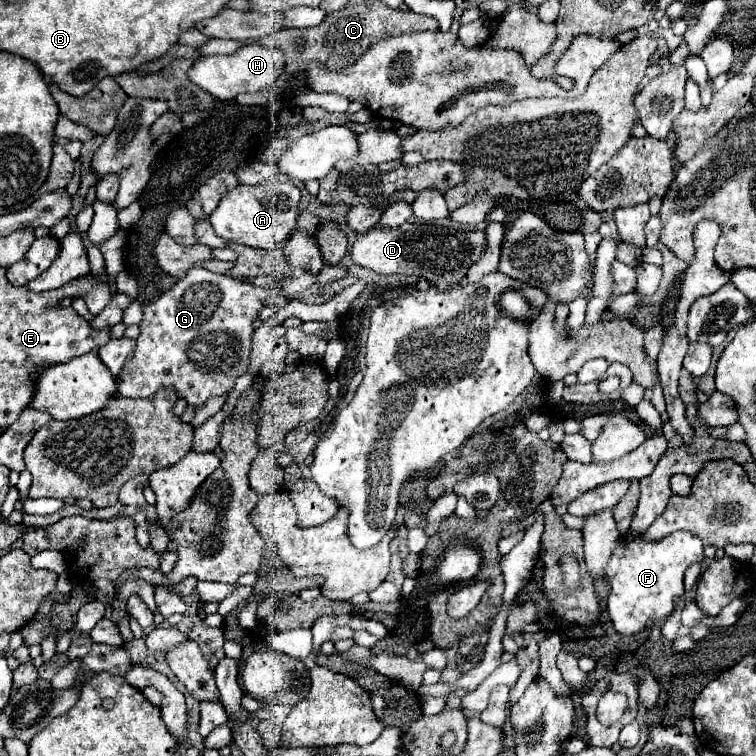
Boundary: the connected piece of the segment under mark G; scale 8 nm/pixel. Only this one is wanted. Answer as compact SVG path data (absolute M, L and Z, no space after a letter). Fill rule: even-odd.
M192 267L184 279L180 279L162 297L144 305L144 319L140 323L140 337L136 349L126 361L122 373L116 377L118 393L128 399L152 399L160 389L172 389L178 399L184 399L188 407L200 409L210 397L224 395L234 389L240 375L248 371L254 321L266 299L266 289L252 283L212 273L204 267Z

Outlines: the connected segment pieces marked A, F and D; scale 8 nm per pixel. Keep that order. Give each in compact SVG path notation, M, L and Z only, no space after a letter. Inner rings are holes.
M278 181L278 185L240 185L228 193L218 207L210 213L208 221L216 235L248 245L254 249L274 249L282 243L296 225L300 203L300 189L290 181Z
M676 531L660 541L646 541L642 535L638 539L624 535L606 569L606 579L612 585L608 613L616 631L636 635L650 621L666 619L674 611L674 601L684 595L684 571L702 559L702 549L700 539L692 531Z
M404 223L392 229L374 227L358 235L350 255L356 265L372 269L380 275L416 275L428 279L438 289L456 287L468 273L470 265L478 263L486 249L484 231L460 231L454 227Z

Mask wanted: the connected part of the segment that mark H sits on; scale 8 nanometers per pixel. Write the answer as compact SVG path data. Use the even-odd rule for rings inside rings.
M248 43L232 55L212 55L212 57L198 59L192 65L192 69L188 71L188 77L196 85L200 85L208 93L212 93L216 99L228 101L240 93L256 93L256 91L262 91L262 89L270 87L272 83L276 83L276 79L284 71L284 65L286 65L284 61L286 61L286 57L284 57L282 49L272 47L272 45Z

